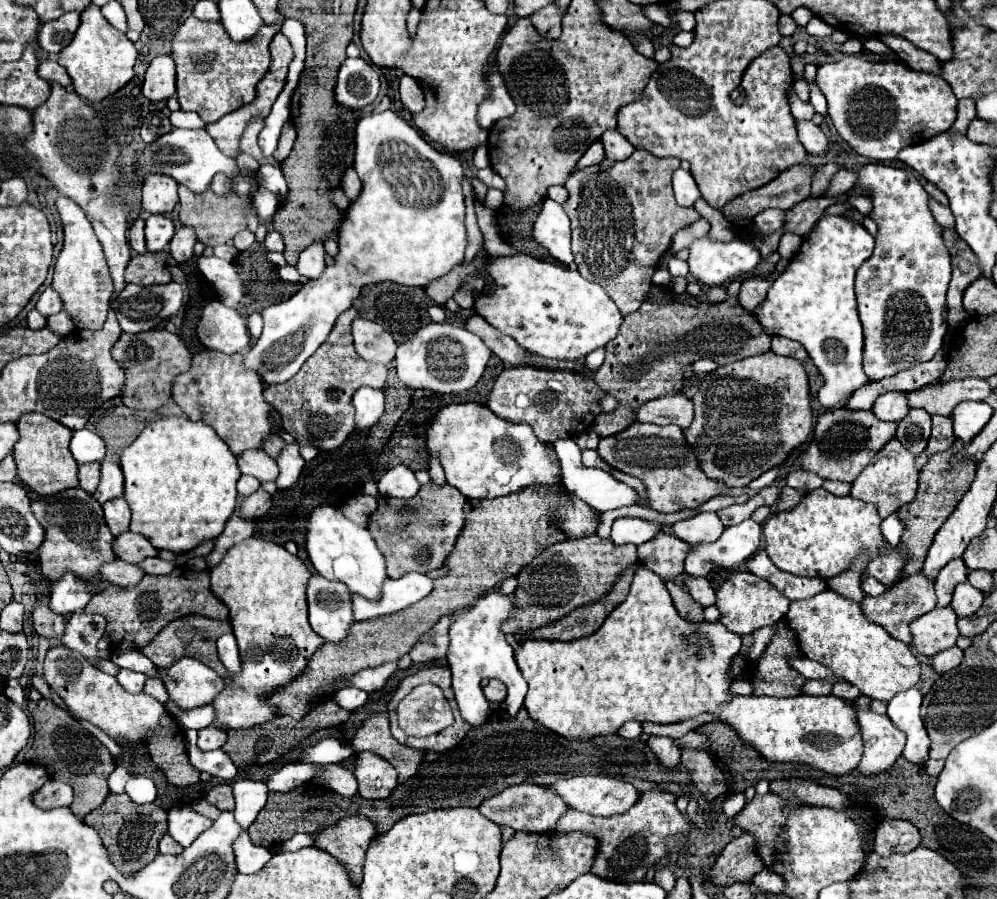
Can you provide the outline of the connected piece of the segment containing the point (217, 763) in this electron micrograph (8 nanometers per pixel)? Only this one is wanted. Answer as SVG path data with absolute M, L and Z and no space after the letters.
M190 729L190 731L186 731L186 739L184 739L190 763L196 765L198 771L206 771L214 777L220 777L220 779L226 779L226 781L234 779L236 777L236 765L230 761L230 757L222 749L218 749L218 751L198 749L196 733L198 731Z

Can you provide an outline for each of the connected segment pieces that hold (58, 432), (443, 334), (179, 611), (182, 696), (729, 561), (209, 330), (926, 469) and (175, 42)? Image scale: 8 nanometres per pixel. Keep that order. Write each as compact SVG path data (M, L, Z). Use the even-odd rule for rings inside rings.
M26 413L16 423L20 431L20 439L14 445L14 459L18 465L20 481L30 487L34 493L48 497L72 487L78 487L78 465L68 449L72 431L62 423L40 415L40 413Z
M430 323L418 329L412 339L398 347L396 373L400 381L412 389L430 389L434 393L458 393L478 383L488 359L490 349L478 335L450 323Z
M176 567L172 573L168 575L146 575L138 585L134 587L118 587L118 585L108 585L102 593L94 595L90 599L90 603L84 609L86 613L100 613L106 617L108 625L106 625L106 633L112 639L112 649L142 649L144 643L148 643L164 625L168 625L172 619L182 617L182 615L204 615L204 617L212 617L212 619L228 619L228 607L216 599L210 591L210 583L208 583L208 571L192 571L192 569L184 569L184 567Z
M180 657L180 661L168 667L158 667L158 679L164 683L170 699L182 709L212 703L224 687L214 669L192 657Z
M754 519L726 527L718 541L692 545L684 561L684 571L694 577L706 577L714 565L726 571L738 571L758 551L760 537L762 525Z
M212 301L204 307L196 333L202 345L226 355L242 353L250 347L246 319L222 301Z
M956 439L950 445L950 449L930 455L928 463L920 471L920 485L918 485L916 499L912 503L900 507L900 511L898 511L906 523L906 529L902 535L902 545L904 545L904 549L908 549L908 555L910 555L910 563L908 563L908 567L904 567L904 577L918 573L922 569L922 563L926 559L926 553L930 549L930 543L932 543L936 531L942 527L942 523L948 519L948 515L960 503L962 495L968 491L968 487L974 479L974 471L976 471L974 463L966 463L966 461L960 461L956 465L952 463L952 457L956 457L958 453L964 453L964 445L960 439Z
M188 17L182 27L178 29L178 33L172 39L172 59L176 63L176 95L180 101L180 107L184 111L196 111L204 123L212 123L248 103L252 103L256 99L256 85L258 81L264 77L264 73L270 67L270 53L268 53L268 45L272 41L272 37L278 31L272 31L272 25L260 29L260 37L256 37L256 41L250 43L234 43L224 27L220 23L210 23L210 21L202 21L196 17Z

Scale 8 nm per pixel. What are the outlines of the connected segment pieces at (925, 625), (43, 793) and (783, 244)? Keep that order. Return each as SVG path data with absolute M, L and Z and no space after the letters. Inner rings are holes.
M936 607L922 617L910 621L912 649L920 655L934 657L936 653L956 645L958 627L956 613L950 607Z
M48 779L34 795L32 803L40 809L56 809L56 807L68 807L72 803L72 787L68 783L60 783L56 779Z
M786 231L786 233L780 237L778 253L780 253L780 257L784 257L784 259L792 259L792 257L798 253L800 245L802 245L802 237L796 235L796 233L792 233L792 231Z

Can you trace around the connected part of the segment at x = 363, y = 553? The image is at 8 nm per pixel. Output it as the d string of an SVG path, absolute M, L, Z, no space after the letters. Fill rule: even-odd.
M332 505L316 507L310 515L310 523L306 529L306 551L314 569L322 577L338 579L350 589L350 593L362 595L368 601L380 601L382 585L388 575L384 555L376 547L376 541L372 539L368 527L346 519L342 511Z

